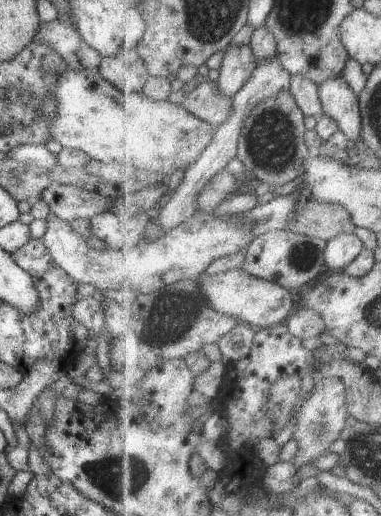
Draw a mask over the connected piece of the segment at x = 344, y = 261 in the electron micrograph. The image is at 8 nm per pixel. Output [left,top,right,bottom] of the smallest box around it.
[326,233,365,271]

